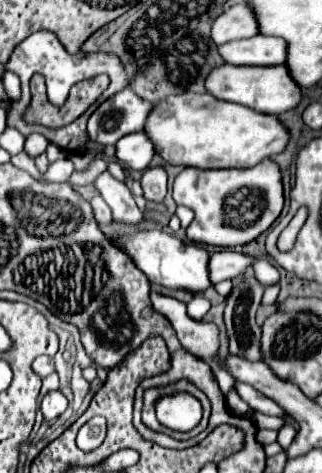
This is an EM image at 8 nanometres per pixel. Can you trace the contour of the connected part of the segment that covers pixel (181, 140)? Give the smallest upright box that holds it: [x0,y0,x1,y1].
[144,92,290,168]

